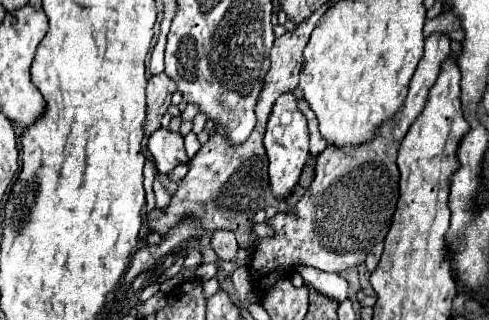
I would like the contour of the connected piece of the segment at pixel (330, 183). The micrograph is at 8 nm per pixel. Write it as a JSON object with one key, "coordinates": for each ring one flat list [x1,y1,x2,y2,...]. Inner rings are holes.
{"coordinates":[[432,33,426,39,424,57,420,59,406,97,402,113,394,121,382,125,382,133,362,149,336,149,328,145,316,159,314,181,290,213,276,213,268,219,274,235,264,237,254,247,250,259,250,273,254,273,254,291,262,297,280,279,290,277,300,267,316,267,320,271,340,273,354,269,366,261,372,247,384,241,390,231,392,217,400,193,400,171,396,165,398,149,410,125,422,113,428,91,440,75,442,63,452,55,450,39,442,33]]}

